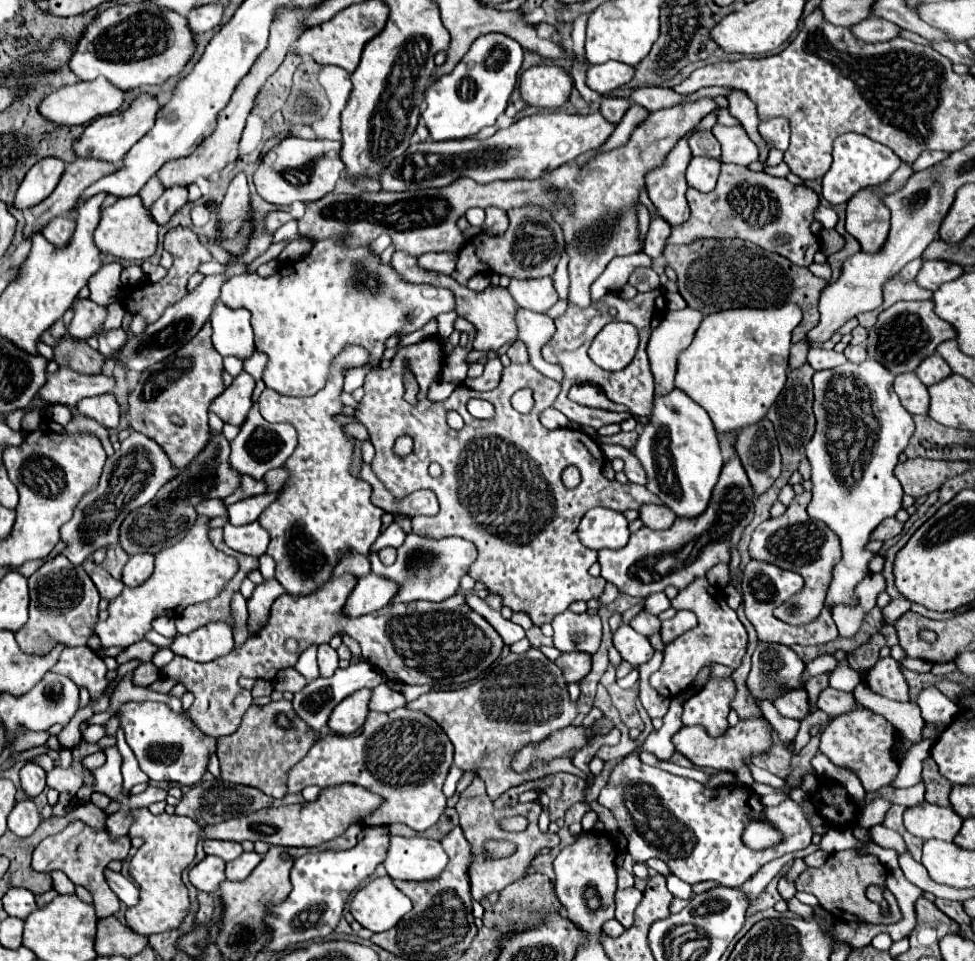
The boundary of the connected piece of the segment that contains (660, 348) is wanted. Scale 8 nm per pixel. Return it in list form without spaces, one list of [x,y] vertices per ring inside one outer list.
[[[680,309],[680,311],[668,311],[660,325],[652,331],[650,341],[648,341],[648,359],[650,359],[650,369],[654,375],[654,393],[670,393],[674,389],[674,375],[676,375],[676,359],[678,355],[690,345],[698,325],[702,321],[702,313],[696,309]]]

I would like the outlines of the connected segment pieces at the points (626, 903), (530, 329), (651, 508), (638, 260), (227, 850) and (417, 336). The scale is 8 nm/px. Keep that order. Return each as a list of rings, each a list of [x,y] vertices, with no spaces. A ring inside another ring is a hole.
[[[634,887],[616,891],[614,901],[616,901],[616,919],[628,929],[634,923],[634,909],[642,901],[642,891],[638,891]]]
[[[520,309],[518,311],[518,335],[520,341],[526,343],[528,357],[530,357],[530,365],[534,369],[538,369],[542,375],[560,381],[562,379],[562,371],[550,363],[546,363],[542,359],[540,349],[550,341],[550,337],[554,335],[554,321],[542,313],[534,313],[534,311],[526,311]]]
[[[644,505],[640,509],[640,519],[650,529],[668,529],[676,521],[676,513],[662,505]]]
[[[636,253],[636,255],[628,255],[628,257],[616,257],[606,271],[594,281],[591,285],[591,299],[592,301],[600,300],[606,293],[610,291],[618,291],[620,287],[624,287],[628,283],[628,277],[634,269],[638,267],[650,267],[652,259],[646,257],[646,253]]]
[[[206,839],[204,841],[204,851],[206,855],[216,855],[224,861],[234,861],[236,857],[242,855],[242,845],[240,843],[232,843],[232,841],[214,841],[214,839]]]
[[[432,319],[421,329],[401,337],[398,346],[406,347],[411,344],[418,343],[420,341],[423,341],[424,339],[434,336],[437,333],[437,331],[438,331],[438,326],[436,320]]]

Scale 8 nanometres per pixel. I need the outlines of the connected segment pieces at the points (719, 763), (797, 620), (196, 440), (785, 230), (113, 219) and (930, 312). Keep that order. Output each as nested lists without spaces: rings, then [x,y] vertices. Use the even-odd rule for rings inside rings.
[[[760,711],[756,717],[740,719],[734,727],[728,727],[726,733],[722,733],[718,737],[710,737],[708,731],[702,725],[692,725],[692,727],[682,727],[674,735],[672,741],[674,741],[676,751],[682,753],[684,757],[688,757],[694,765],[712,767],[712,769],[718,769],[718,771],[730,771],[736,777],[736,785],[750,787],[754,783],[754,779],[750,775],[748,759],[758,757],[758,755],[766,755],[770,751],[770,747],[772,747],[772,727]]]
[[[808,491],[796,495],[792,503],[788,505],[786,513],[780,517],[770,517],[762,525],[758,525],[750,541],[750,557],[800,573],[804,579],[804,589],[774,609],[774,615],[790,625],[806,625],[806,623],[812,623],[820,615],[820,609],[824,607],[826,585],[830,583],[832,565],[836,565],[842,555],[838,537],[822,521],[816,521],[816,519],[812,521],[808,517],[806,507],[810,499],[812,499],[812,493]],[[792,609],[795,610],[794,613],[790,613]]]
[[[206,323],[192,341],[178,349],[178,353],[144,369],[138,385],[130,391],[128,413],[132,429],[154,439],[176,467],[186,467],[208,443],[208,407],[226,389],[222,383],[222,355],[212,347],[210,333],[212,325]],[[170,415],[180,415],[184,427],[176,427],[170,421]]]
[[[722,165],[718,185],[710,193],[698,193],[688,189],[690,219],[678,227],[672,227],[668,243],[692,243],[698,239],[724,239],[738,237],[756,243],[766,251],[774,251],[788,257],[794,265],[810,267],[814,255],[821,249],[818,236],[810,231],[814,211],[820,201],[818,195],[806,185],[792,185],[784,177],[772,177],[762,171],[750,171],[742,165]]]
[[[136,195],[116,201],[112,207],[102,211],[102,219],[94,231],[94,241],[104,255],[112,255],[116,259],[126,259],[126,261],[146,261],[156,253],[158,225],[150,217],[150,213],[142,209],[142,201],[138,201]]]
[[[900,301],[880,313],[876,325],[870,329],[866,347],[868,357],[886,365],[892,375],[900,375],[914,371],[926,357],[936,351],[942,341],[954,337],[956,331],[952,329],[952,325],[934,313],[934,301]]]

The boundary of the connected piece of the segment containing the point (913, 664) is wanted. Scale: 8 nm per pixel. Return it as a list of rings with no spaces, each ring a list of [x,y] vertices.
[[[906,657],[906,659],[902,661],[902,665],[904,665],[906,669],[910,669],[910,671],[916,671],[916,673],[928,673],[928,671],[932,669],[932,663],[922,661],[922,659],[910,659],[910,657]]]

